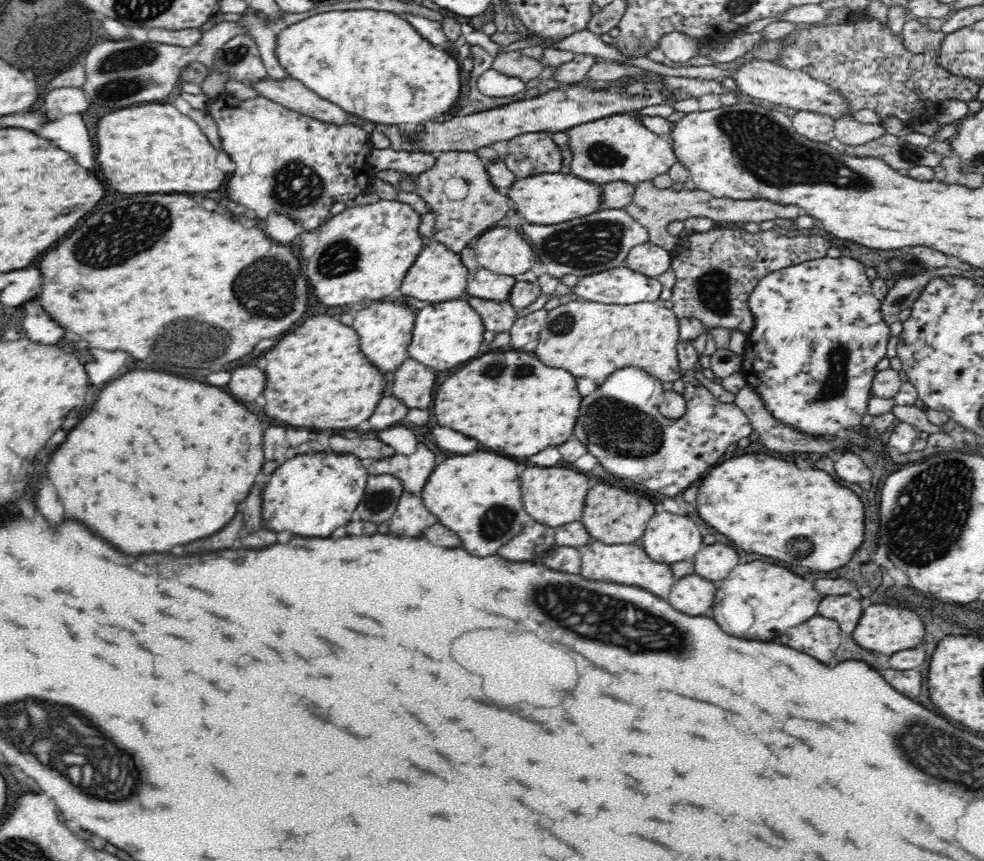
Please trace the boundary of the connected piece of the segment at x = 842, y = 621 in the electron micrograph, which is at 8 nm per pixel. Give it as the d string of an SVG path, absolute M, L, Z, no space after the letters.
M826 596L820 602L818 614L836 620L840 624L842 632L850 634L862 616L862 606L858 600L854 600L850 596Z

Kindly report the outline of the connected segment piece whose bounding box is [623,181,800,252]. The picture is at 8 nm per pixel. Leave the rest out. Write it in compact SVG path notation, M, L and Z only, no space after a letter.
M652 181L638 183L634 190L632 202L623 208L634 220L637 220L649 234L649 241L664 248L665 251L673 252L680 241L680 237L674 237L666 231L668 224L674 220L686 220L694 217L708 217L716 222L756 222L760 224L764 220L776 220L776 218L789 218L795 220L800 214L800 208L794 204L774 204L770 200L732 200L716 198L709 192L694 189L680 191L671 187L666 189L657 188Z

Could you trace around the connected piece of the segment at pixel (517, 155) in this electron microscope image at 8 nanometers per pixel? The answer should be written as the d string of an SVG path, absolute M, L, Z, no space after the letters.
M550 131L515 136L506 144L506 154L502 159L518 179L531 173L560 173L563 167L562 151Z

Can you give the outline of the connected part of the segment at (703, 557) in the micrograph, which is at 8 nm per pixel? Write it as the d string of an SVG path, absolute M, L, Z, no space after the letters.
M716 544L716 546L702 546L695 554L694 566L695 572L706 580L722 580L726 578L724 574L738 564L738 554L736 550Z

